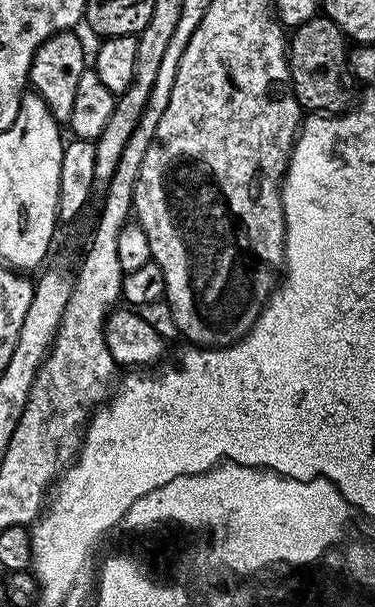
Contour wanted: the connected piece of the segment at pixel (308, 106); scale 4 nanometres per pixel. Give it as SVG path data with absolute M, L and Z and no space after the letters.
M327 16L312 18L296 27L292 31L291 37L287 42L287 53L289 55L289 79L293 82L293 91L299 100L302 111L312 112L313 114L344 114L354 105L353 86L355 79L352 71L349 70L349 51L350 43L345 37L345 32L339 28Z

